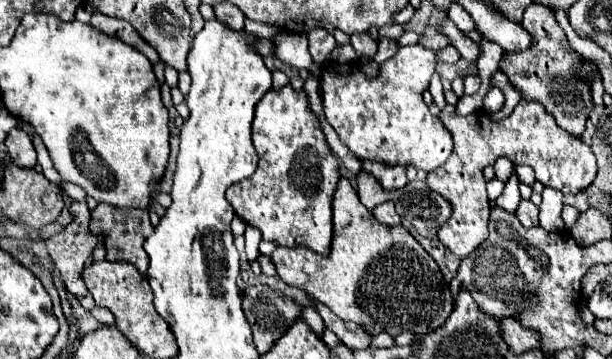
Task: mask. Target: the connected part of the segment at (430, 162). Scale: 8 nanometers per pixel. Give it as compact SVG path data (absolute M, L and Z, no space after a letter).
M407 45L389 61L379 65L375 77L367 77L357 63L329 63L321 73L321 97L329 123L353 155L361 161L379 161L385 165L415 165L423 171L441 167L453 141L439 117L429 113L423 91L435 73L435 51L423 45Z

